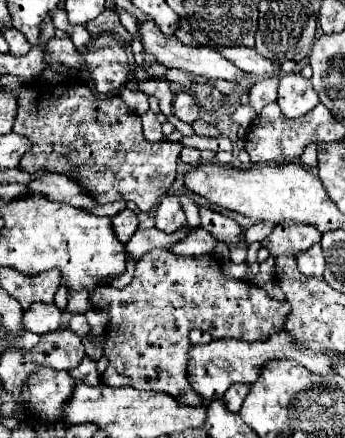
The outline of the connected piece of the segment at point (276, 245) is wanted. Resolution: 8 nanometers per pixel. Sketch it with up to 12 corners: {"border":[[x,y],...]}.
{"border":[[281,222],[261,242],[271,256],[297,256],[321,240],[301,222]]}

